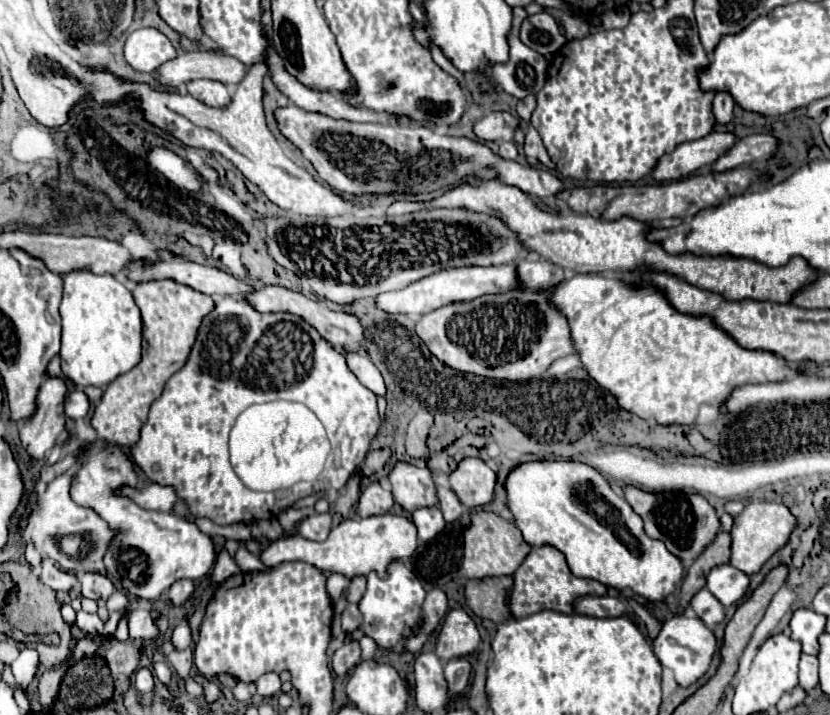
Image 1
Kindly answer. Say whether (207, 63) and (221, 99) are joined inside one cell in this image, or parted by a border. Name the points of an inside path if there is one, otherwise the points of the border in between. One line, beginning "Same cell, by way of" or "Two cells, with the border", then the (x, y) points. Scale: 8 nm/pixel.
Two cells, with the border (186, 84), (189, 81), (195, 79), (212, 79), (220, 82)

